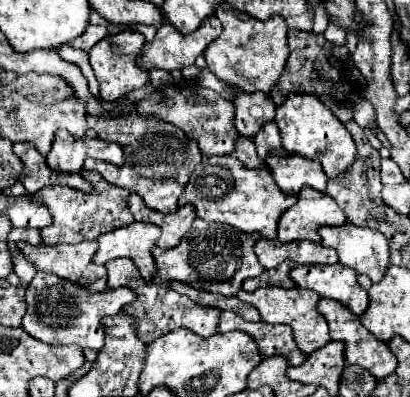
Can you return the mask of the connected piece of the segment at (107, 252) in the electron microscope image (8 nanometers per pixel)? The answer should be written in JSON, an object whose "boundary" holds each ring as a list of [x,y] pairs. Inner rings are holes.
{"boundary":[[[135,221],[113,233],[105,233],[105,237],[99,237],[97,239],[99,249],[93,261],[99,265],[105,265],[107,261],[117,259],[117,257],[129,257],[139,267],[141,277],[145,281],[151,281],[157,269],[157,265],[153,265],[151,249],[155,247],[159,237],[161,237],[161,227],[153,223]]]}

